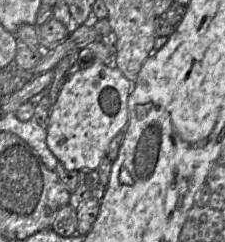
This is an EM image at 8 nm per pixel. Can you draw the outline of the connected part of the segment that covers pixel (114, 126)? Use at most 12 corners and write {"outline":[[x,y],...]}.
{"outline":[[95,63],[63,84],[46,144],[97,170],[129,123],[134,83]]}

